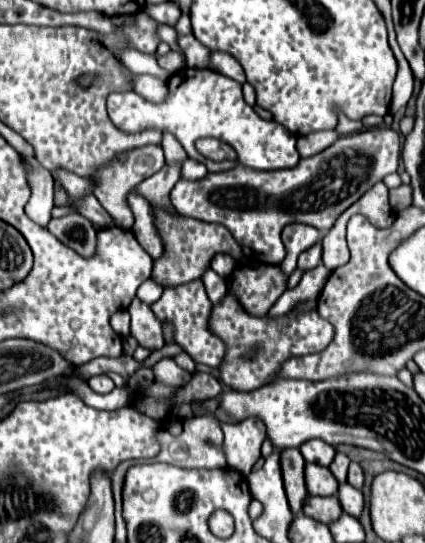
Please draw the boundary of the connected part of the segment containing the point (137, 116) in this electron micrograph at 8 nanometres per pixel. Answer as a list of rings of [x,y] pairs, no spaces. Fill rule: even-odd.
[[[187,68],[169,78],[169,96],[163,104],[151,104],[143,100],[137,92],[121,92],[111,94],[107,98],[107,110],[113,124],[125,132],[141,132],[145,128],[169,130],[177,136],[187,156],[199,160],[207,166],[209,172],[223,172],[233,166],[231,160],[215,162],[197,152],[195,142],[199,138],[217,138],[229,144],[237,152],[237,160],[255,170],[281,170],[293,168],[299,162],[299,152],[295,148],[295,136],[291,136],[281,124],[273,120],[263,120],[255,114],[255,110],[243,100],[241,84],[215,72],[215,70],[195,70]]]

